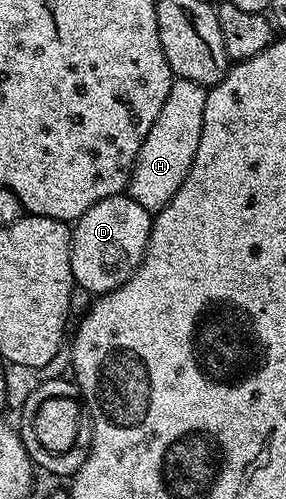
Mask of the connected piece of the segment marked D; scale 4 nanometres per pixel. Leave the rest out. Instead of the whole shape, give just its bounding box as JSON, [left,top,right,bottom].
[70,197,153,295]

